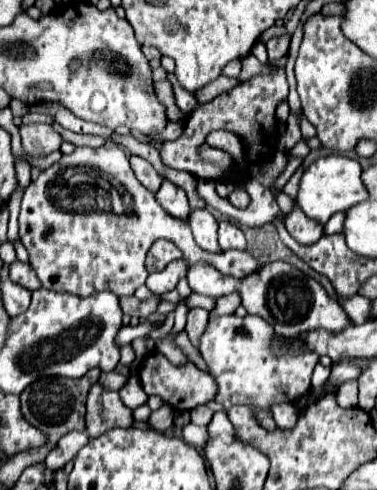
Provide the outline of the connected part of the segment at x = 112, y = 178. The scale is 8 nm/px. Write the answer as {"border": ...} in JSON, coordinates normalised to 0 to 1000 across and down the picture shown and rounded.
{"border":[[[207,300],[196,312],[170,316],[133,345],[111,349],[111,357],[85,369],[64,394],[48,463],[53,488],[80,520],[80,541],[111,573],[111,586],[122,586],[127,594],[191,598],[207,606],[233,606],[265,594],[297,594],[318,606],[355,602],[355,594],[382,582],[393,565],[382,549],[382,524],[414,488],[456,492],[488,516],[493,537],[552,537],[615,565],[647,565],[653,557],[674,557],[690,545],[658,512],[552,516],[531,508],[504,476],[499,451],[440,435],[408,406],[408,394],[366,373],[324,300]]]}

